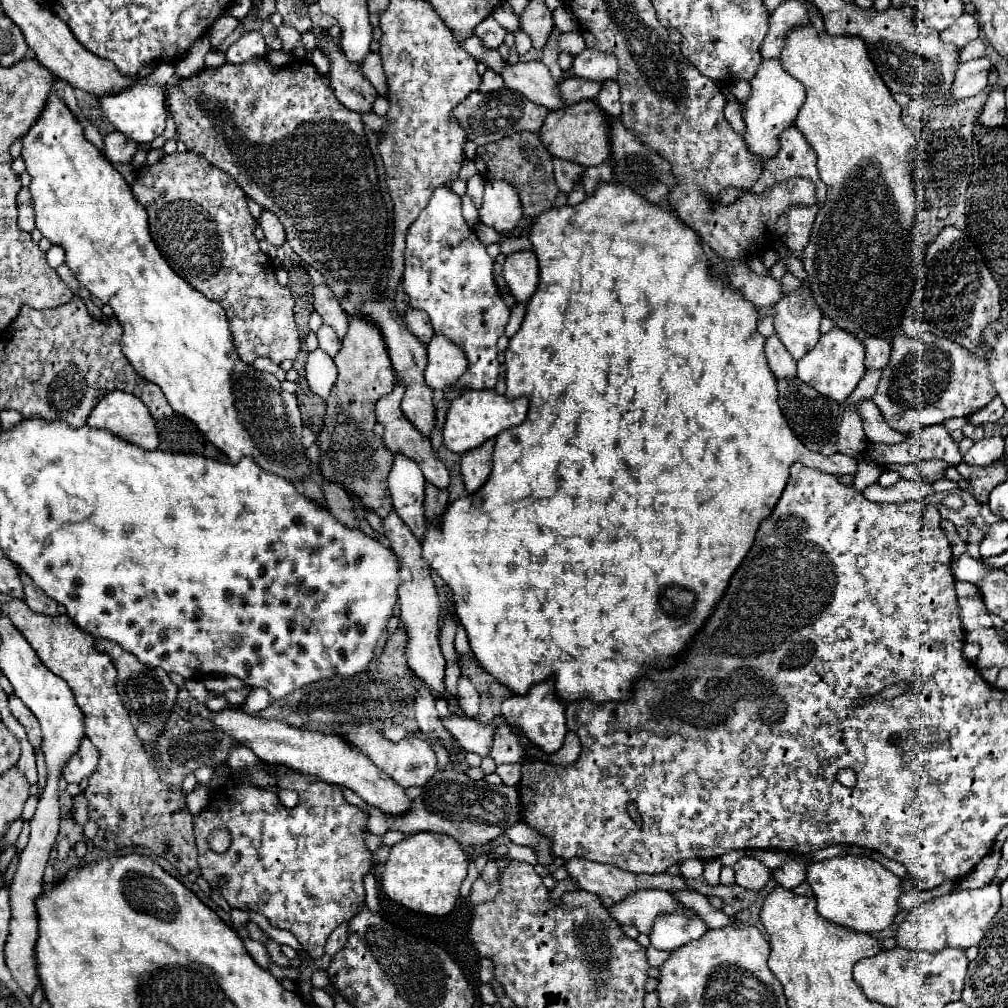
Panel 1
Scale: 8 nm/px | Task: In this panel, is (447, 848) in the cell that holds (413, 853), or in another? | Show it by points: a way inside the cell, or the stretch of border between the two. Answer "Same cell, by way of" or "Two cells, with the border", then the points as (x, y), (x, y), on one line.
Same cell, by way of (429, 852)

